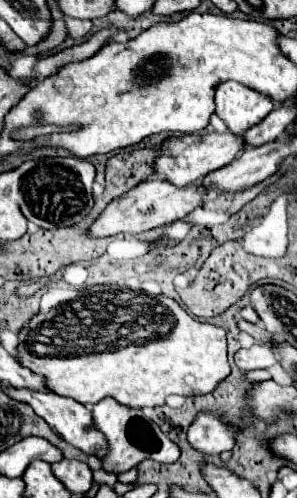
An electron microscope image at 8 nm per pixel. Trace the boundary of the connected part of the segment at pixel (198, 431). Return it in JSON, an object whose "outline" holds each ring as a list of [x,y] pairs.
{"outline":[[[205,410],[195,416],[187,430],[189,444],[203,454],[221,454],[223,450],[233,450],[237,434],[243,432],[247,424],[231,424],[223,414]]]}

